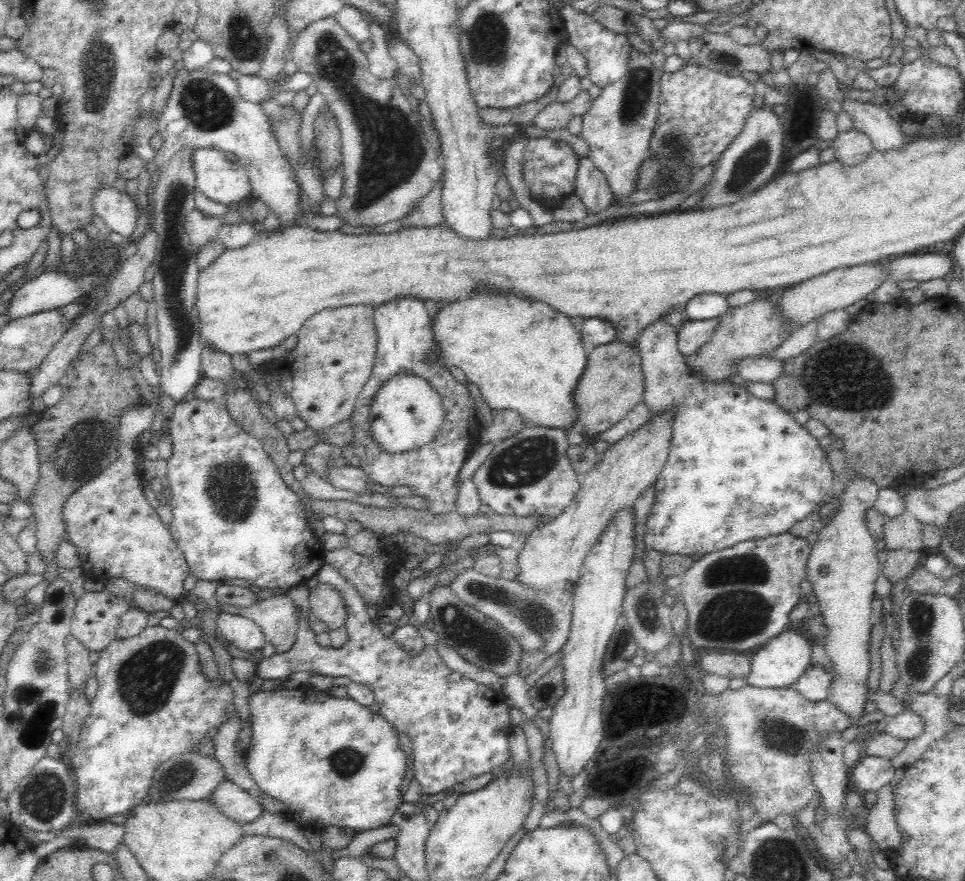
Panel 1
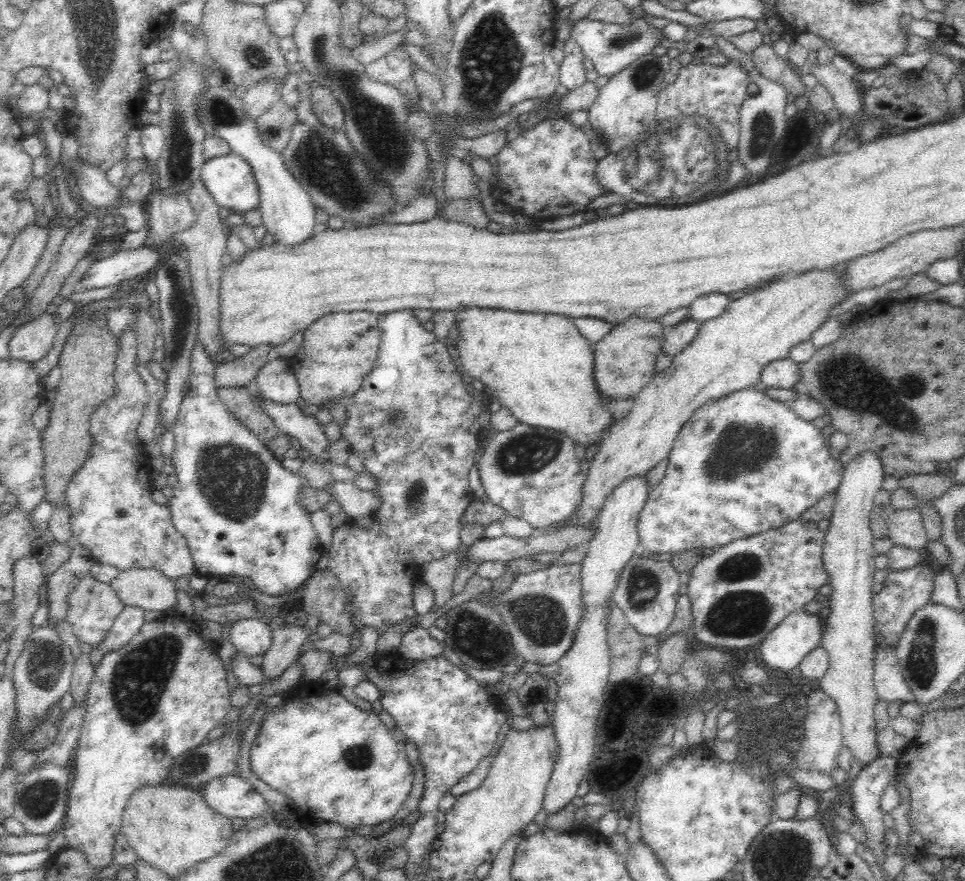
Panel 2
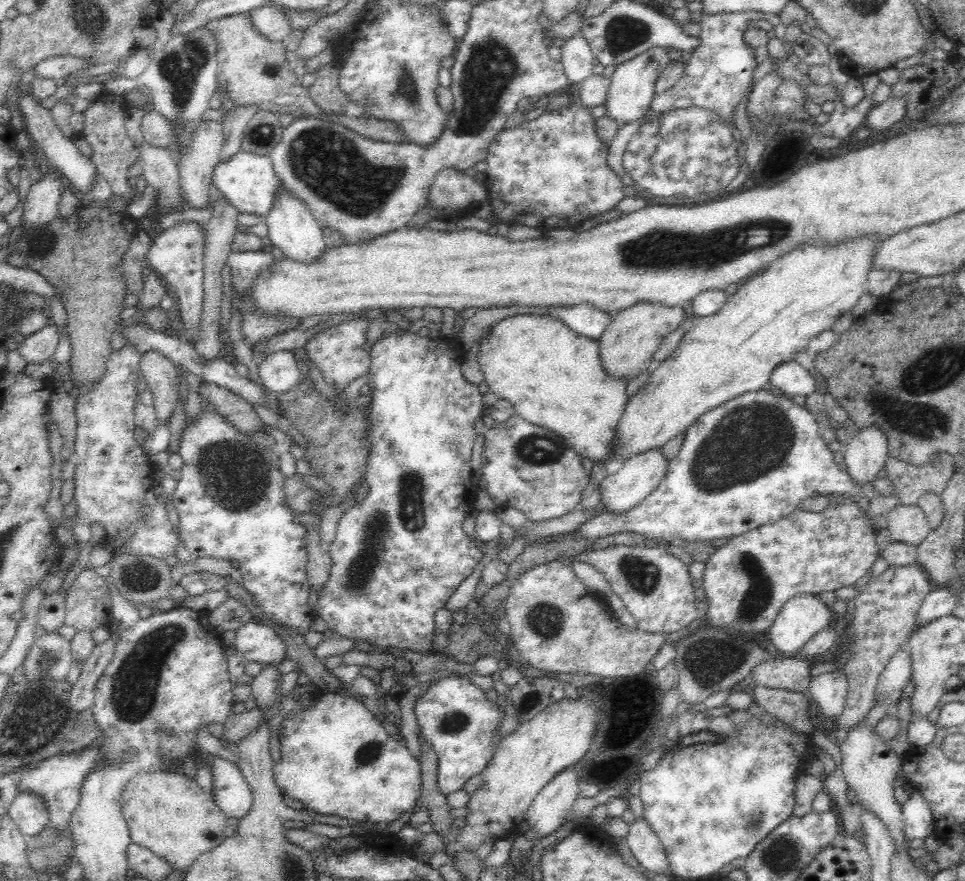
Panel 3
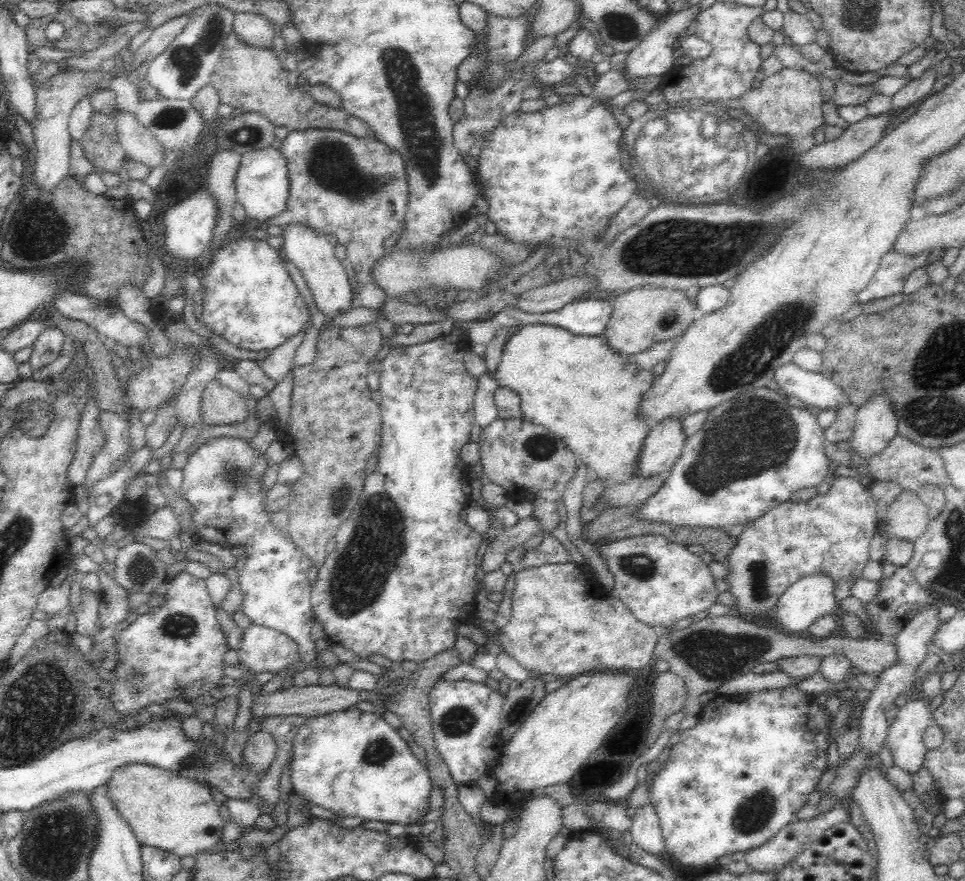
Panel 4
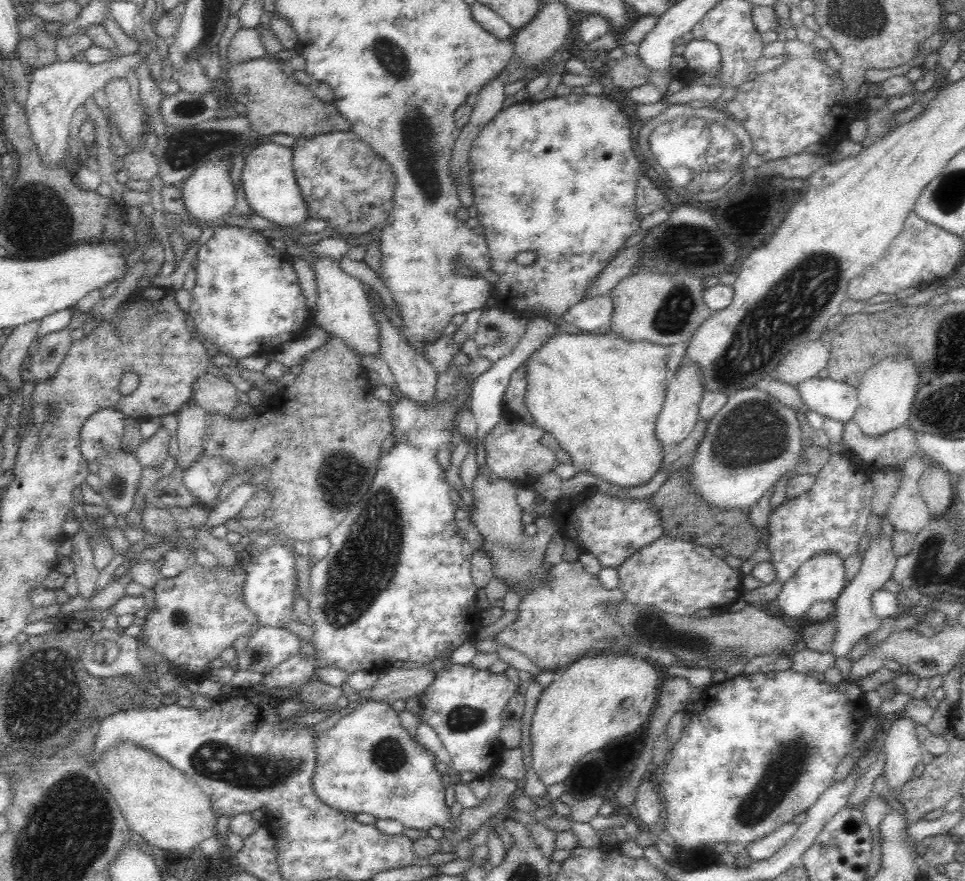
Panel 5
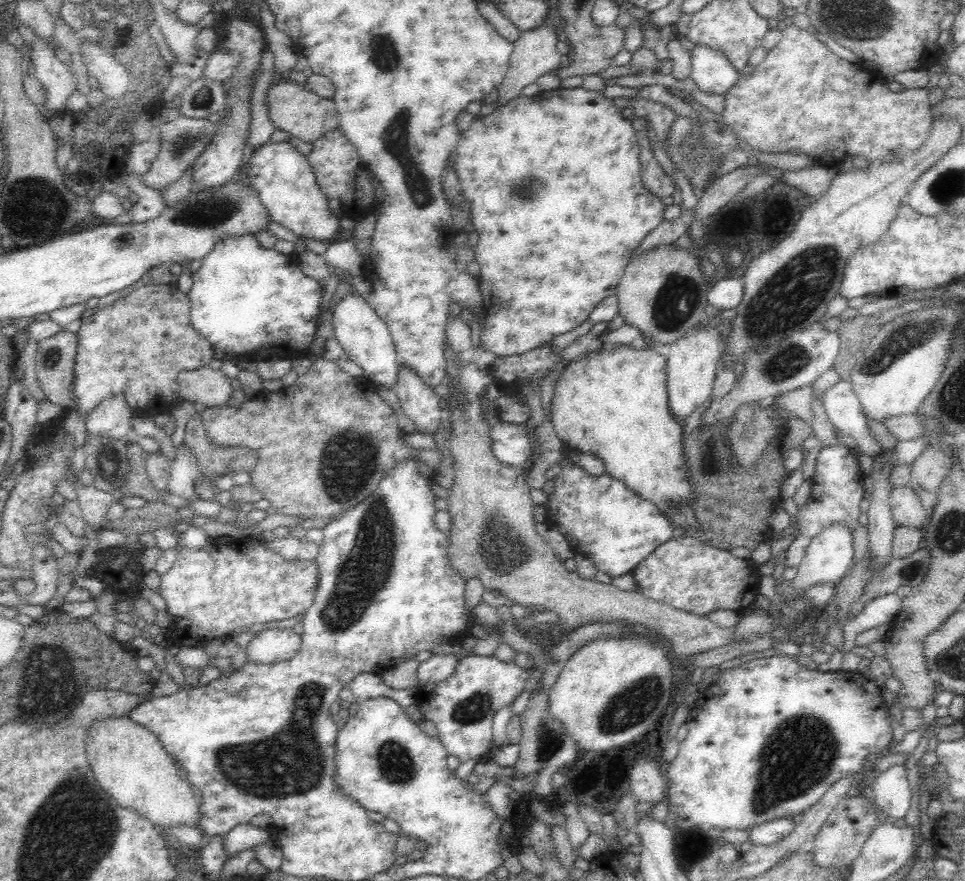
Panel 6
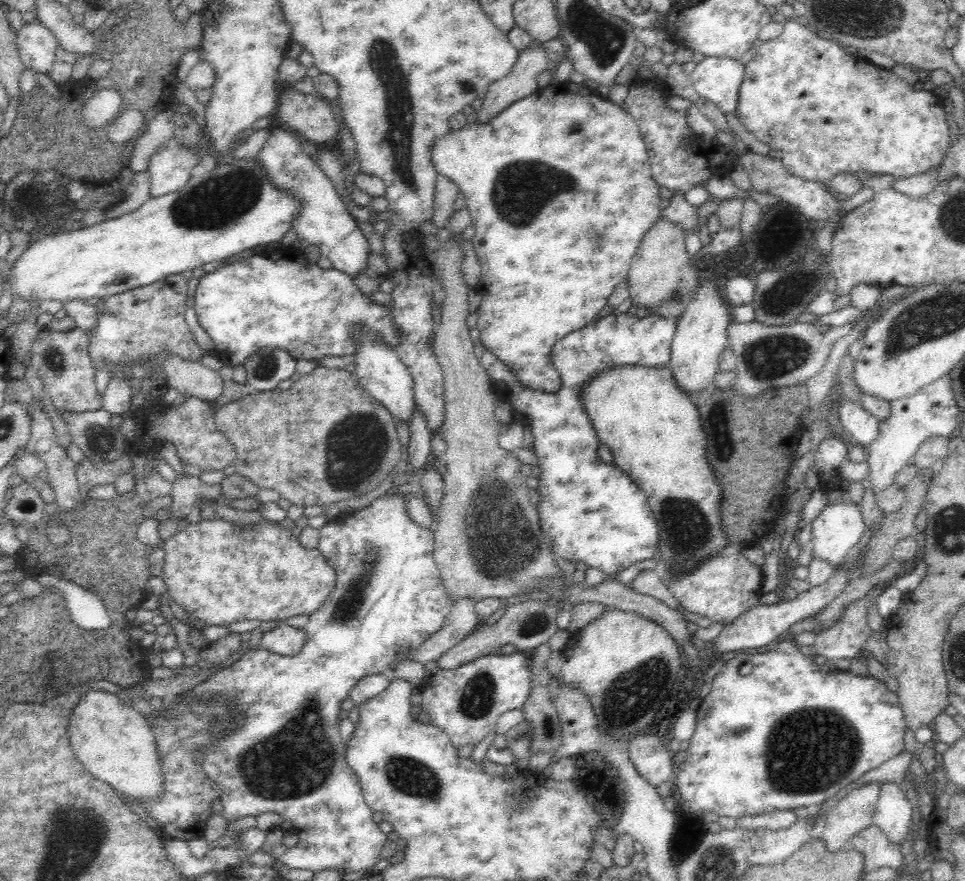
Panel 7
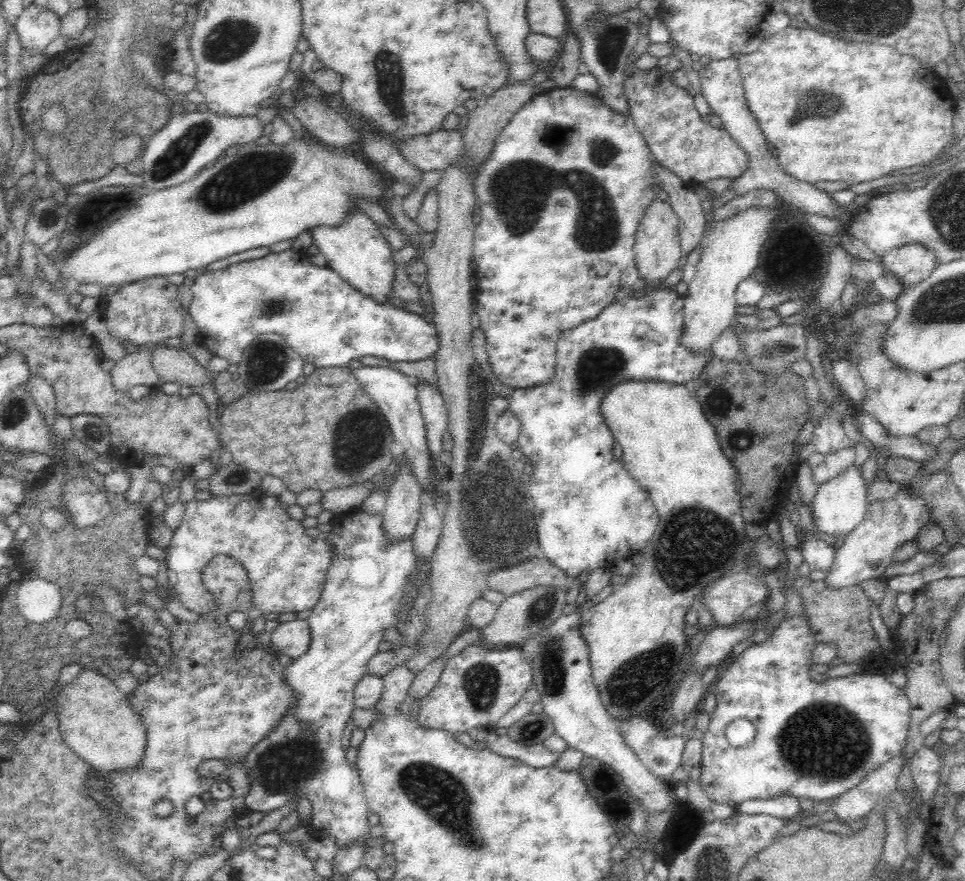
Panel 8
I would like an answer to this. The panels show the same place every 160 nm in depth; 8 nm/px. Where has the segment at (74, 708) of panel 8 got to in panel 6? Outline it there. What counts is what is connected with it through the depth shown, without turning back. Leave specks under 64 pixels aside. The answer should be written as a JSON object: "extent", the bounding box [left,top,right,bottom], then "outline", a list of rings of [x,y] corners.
{"extent":[85,716,202,838],"outline":[[[124,716],[96,721],[88,729],[85,743],[86,754],[98,784],[120,806],[136,811],[140,817],[144,816],[169,838],[171,836],[169,827],[178,825],[179,827],[199,828],[202,813],[200,813],[198,797],[192,791],[191,784],[180,776],[179,770],[156,735]]]}

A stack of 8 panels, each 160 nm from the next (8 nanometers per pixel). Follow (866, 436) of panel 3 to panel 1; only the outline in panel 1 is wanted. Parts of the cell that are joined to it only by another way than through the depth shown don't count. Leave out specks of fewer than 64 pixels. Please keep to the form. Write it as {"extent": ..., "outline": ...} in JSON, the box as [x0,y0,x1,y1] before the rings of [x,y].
{"extent":[806,477,881,718],"outline":[[[860,477],[847,486],[837,513],[818,532],[806,562],[806,580],[812,587],[811,599],[818,603],[827,626],[823,647],[835,668],[827,700],[851,718],[860,718],[864,702],[867,701],[866,678],[870,672],[868,641],[874,624],[871,621],[871,602],[881,568],[876,557],[876,539],[868,533],[864,512],[875,506],[879,487]]]}

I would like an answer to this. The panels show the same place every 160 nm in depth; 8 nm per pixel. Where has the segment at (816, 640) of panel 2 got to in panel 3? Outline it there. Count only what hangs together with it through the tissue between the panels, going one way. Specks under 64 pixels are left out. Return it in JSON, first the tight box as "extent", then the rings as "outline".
{"extent":[769,594,835,657],"outline":[[[803,594],[792,597],[780,610],[774,624],[769,628],[770,640],[782,657],[798,657],[802,647],[814,635],[821,630],[828,628],[828,625],[835,618],[831,608],[820,601],[819,595]]]}

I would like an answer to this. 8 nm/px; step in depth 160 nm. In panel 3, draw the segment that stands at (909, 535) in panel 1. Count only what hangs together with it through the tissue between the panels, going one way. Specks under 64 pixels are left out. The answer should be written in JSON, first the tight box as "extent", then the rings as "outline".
{"extent":[887,502,930,547],"outline":[[[900,502],[887,514],[887,530],[892,541],[915,547],[930,531],[926,515],[917,504],[902,505]]]}

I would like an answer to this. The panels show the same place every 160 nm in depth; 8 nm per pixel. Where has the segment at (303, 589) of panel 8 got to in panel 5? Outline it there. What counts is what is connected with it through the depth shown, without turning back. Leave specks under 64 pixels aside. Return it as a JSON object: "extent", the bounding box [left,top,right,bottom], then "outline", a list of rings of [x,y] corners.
{"extent":[136,562,258,685],"outline":[[[197,562],[190,568],[172,576],[163,577],[154,587],[155,600],[148,608],[148,614],[144,618],[142,632],[136,636],[139,645],[146,645],[160,657],[165,657],[170,664],[168,672],[180,675],[184,685],[192,680],[204,680],[209,675],[209,664],[218,658],[221,652],[233,646],[234,641],[242,635],[252,631],[252,626],[258,622],[256,615],[248,609],[242,599],[242,588],[244,588],[244,576],[247,570],[243,566],[236,566],[236,570],[226,571],[221,569],[212,571],[204,569]]]}

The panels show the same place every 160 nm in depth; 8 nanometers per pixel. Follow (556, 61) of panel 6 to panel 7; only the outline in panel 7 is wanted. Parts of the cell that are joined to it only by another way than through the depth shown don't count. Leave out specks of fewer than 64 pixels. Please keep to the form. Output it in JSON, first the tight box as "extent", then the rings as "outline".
{"extent":[477,39,555,122],"outline":[[[534,39],[532,46],[518,50],[518,58],[512,70],[490,85],[484,96],[483,106],[477,111],[477,120],[488,122],[516,100],[534,93],[537,90],[538,75],[548,68],[554,69],[555,65],[548,58],[540,41]]]}

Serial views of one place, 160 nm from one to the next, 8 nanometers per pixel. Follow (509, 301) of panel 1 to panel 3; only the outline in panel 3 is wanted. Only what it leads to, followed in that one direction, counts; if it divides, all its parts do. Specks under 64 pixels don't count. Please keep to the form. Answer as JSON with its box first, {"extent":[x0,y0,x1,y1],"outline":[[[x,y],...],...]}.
{"extent":[471,314,629,461],"outline":[[[516,314],[502,318],[498,323],[492,324],[486,331],[486,336],[482,336],[483,340],[478,343],[478,350],[473,349],[471,358],[477,361],[480,369],[484,375],[483,388],[492,391],[500,400],[508,400],[514,408],[515,415],[520,416],[536,426],[547,428],[557,432],[560,436],[566,439],[566,442],[583,458],[590,458],[590,460],[606,461],[610,448],[612,448],[612,438],[616,434],[616,426],[621,420],[622,414],[628,405],[628,398],[626,395],[626,387],[629,380],[617,380],[607,376],[607,373],[602,367],[599,356],[599,340],[590,339],[574,332],[569,326],[552,314]]]}

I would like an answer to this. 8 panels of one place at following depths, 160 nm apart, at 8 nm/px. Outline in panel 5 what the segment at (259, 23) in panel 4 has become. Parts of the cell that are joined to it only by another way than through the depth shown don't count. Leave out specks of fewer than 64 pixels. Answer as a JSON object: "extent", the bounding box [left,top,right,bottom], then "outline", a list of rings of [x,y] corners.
{"extent":[227,26,268,62],"outline":[[[241,26],[227,48],[227,60],[229,62],[246,62],[246,60],[268,56],[260,34],[256,27],[244,28]]]}

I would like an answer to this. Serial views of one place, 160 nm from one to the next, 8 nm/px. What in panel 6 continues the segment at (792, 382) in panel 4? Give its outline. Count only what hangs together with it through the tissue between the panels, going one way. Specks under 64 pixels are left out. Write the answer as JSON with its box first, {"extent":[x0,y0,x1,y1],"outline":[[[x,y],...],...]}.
{"extent":[817,380,882,457],"outline":[[[840,380],[834,387],[826,388],[817,402],[837,430],[849,434],[859,450],[871,457],[880,455],[882,445],[872,437],[867,419],[851,382]]]}

